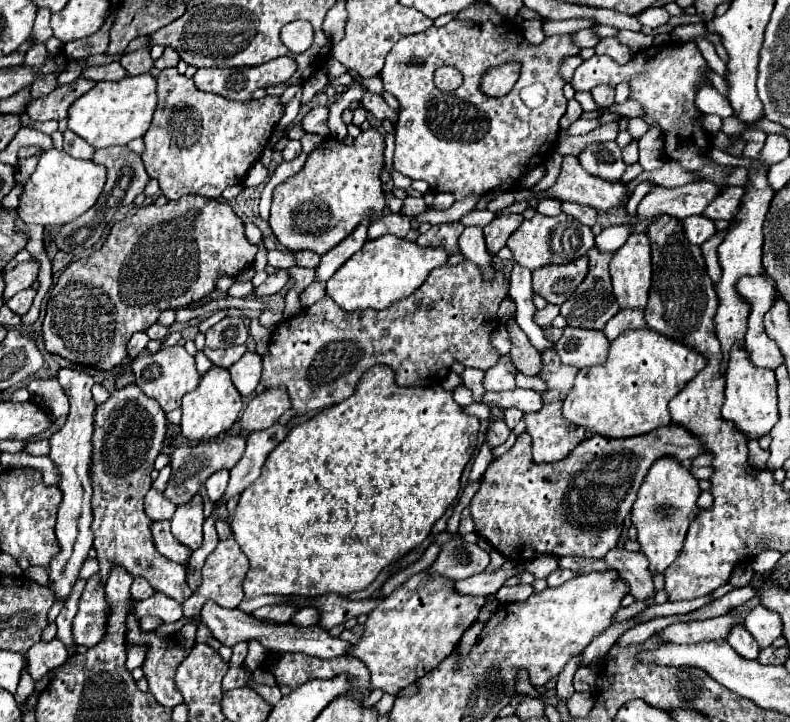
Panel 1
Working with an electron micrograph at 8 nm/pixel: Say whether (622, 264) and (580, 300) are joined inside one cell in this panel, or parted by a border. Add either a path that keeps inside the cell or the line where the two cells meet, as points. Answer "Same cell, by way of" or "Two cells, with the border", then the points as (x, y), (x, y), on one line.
Two cells, with the border (614, 253), (611, 264), (609, 265), (609, 271), (612, 279), (613, 295), (615, 296), (615, 301), (619, 304), (620, 310)

